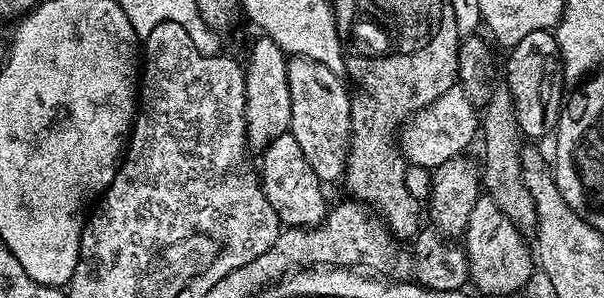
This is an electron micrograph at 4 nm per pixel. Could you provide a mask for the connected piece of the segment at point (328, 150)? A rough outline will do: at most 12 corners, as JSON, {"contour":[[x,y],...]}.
{"contour":[[292,57],[289,134],[325,184],[351,137],[343,79]]}

